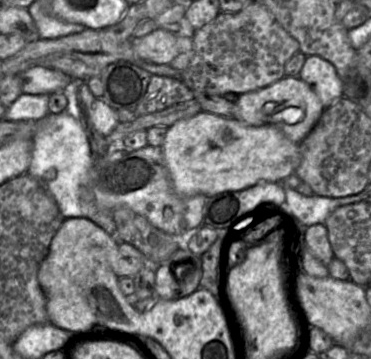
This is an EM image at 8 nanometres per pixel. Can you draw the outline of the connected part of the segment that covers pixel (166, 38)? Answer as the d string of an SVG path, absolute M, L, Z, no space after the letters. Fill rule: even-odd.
M165 29L132 38L132 44L140 58L154 64L169 64L178 54L177 35Z

